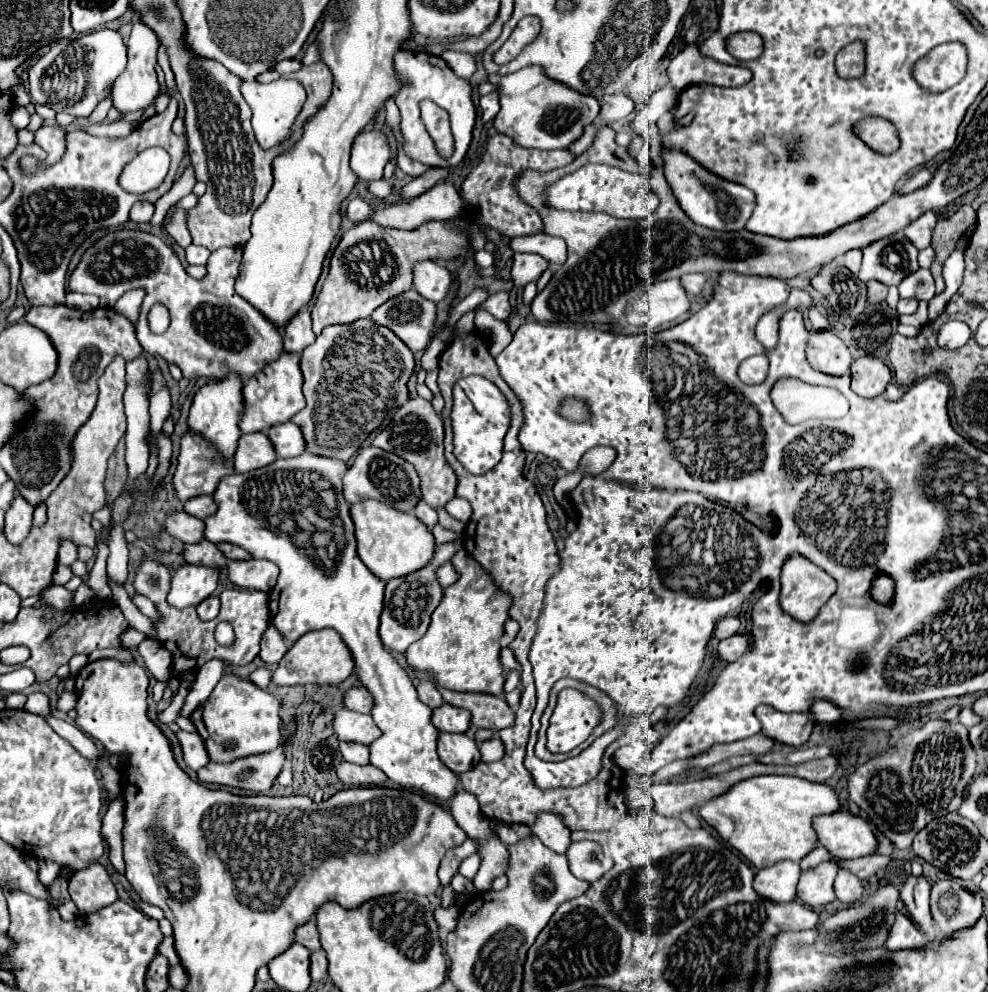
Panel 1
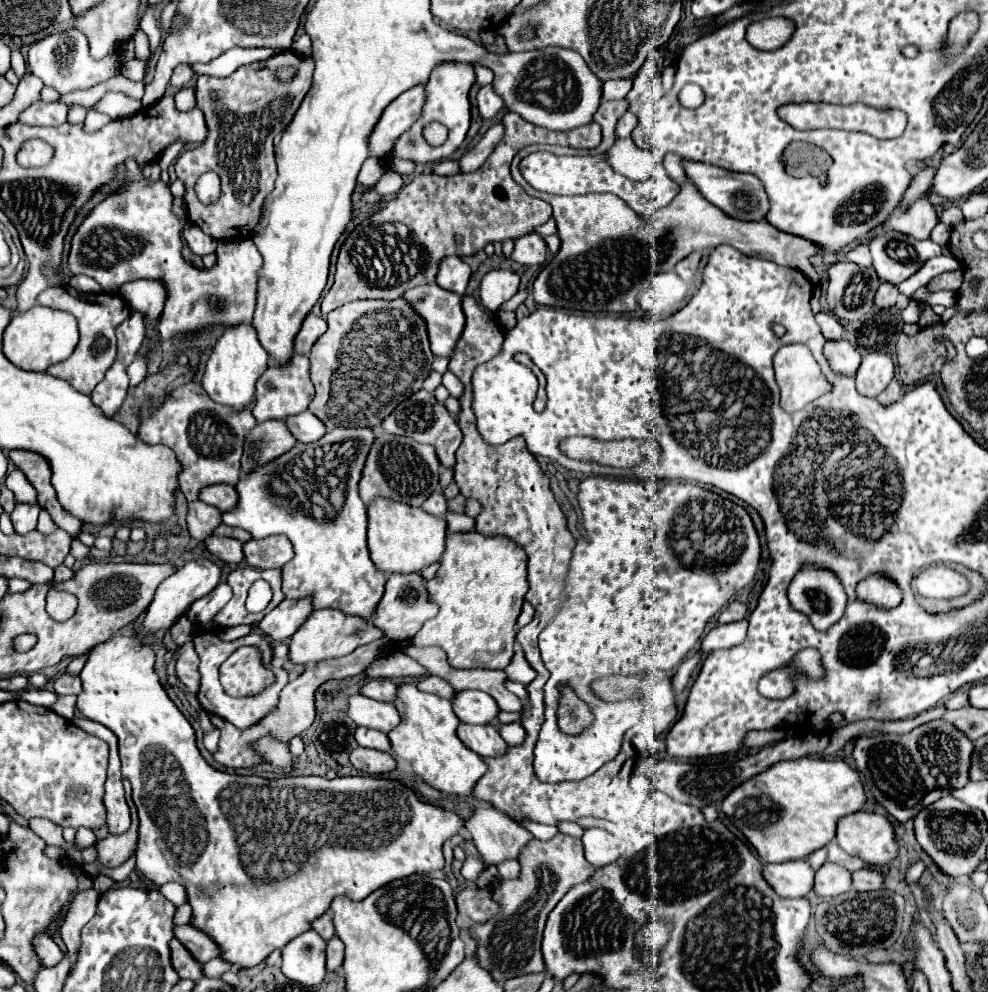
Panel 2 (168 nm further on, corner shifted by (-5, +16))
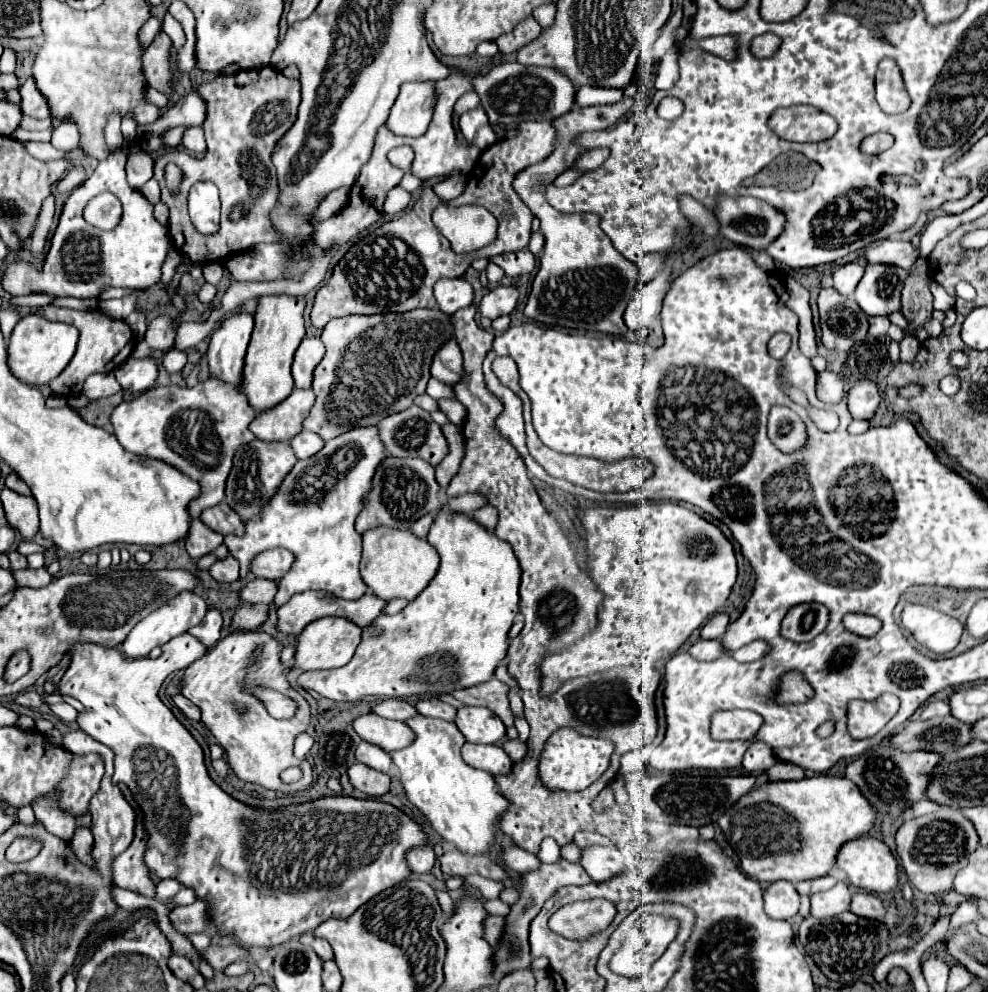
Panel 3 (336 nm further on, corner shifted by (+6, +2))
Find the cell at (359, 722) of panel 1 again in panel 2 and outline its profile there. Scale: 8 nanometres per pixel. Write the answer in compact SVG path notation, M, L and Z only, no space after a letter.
M362 694L348 698L348 716L358 726L374 728L380 732L390 732L390 728L400 722L400 714L390 702L376 702L372 698L364 698Z

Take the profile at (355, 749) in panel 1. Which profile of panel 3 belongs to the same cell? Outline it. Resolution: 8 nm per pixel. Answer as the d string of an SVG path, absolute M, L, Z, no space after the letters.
M361 742L359 748L357 748L357 760L375 768L375 770L381 770L381 772L391 772L393 770L393 762L391 762L391 756L389 752L381 750L379 746L373 746L373 744L367 744L367 742Z

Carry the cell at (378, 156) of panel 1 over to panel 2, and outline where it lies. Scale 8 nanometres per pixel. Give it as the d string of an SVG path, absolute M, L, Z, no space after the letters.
M414 86L412 90L398 96L392 104L388 104L386 112L376 122L372 136L368 140L370 154L376 158L388 156L394 148L396 140L418 120L424 104L424 86Z

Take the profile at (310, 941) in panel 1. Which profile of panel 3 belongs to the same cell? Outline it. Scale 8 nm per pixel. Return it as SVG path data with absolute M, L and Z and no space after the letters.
M307 932L307 934L303 934L299 940L301 940L303 944L307 944L307 946L311 946L321 960L331 960L331 958L333 958L333 948L331 948L329 942L325 942L323 938L317 938L317 936L313 936L311 932Z

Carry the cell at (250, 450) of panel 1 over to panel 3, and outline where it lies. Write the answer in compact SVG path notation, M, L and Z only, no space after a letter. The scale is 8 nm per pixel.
M253 440L249 444L243 444L233 458L233 468L227 478L227 504L247 522L249 518L255 518L263 506L273 498L277 492L277 486L281 486L281 478L289 474L289 470L295 466L297 456L293 454L293 448L287 442L263 442Z

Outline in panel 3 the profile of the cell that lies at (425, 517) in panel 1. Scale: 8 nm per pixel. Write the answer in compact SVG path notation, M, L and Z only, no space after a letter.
M425 514L423 518L419 518L419 520L413 524L411 532L413 532L417 538L427 538L427 532L429 532L431 524L433 524L433 514Z

